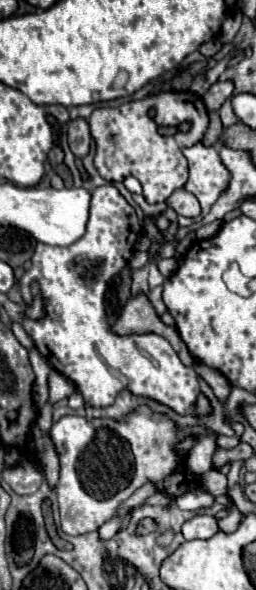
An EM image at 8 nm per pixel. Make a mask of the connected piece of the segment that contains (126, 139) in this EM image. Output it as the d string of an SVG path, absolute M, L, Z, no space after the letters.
M151 96L141 100L131 100L119 108L97 108L89 118L91 136L97 146L97 170L107 182L123 182L127 176L133 176L143 186L143 196L149 204L167 202L173 190L179 190L187 182L187 162L183 148L189 148L201 142L201 136L207 128L209 116L201 98L197 98L197 124L191 124L189 132L161 136L157 124L147 114L147 102L153 102Z

